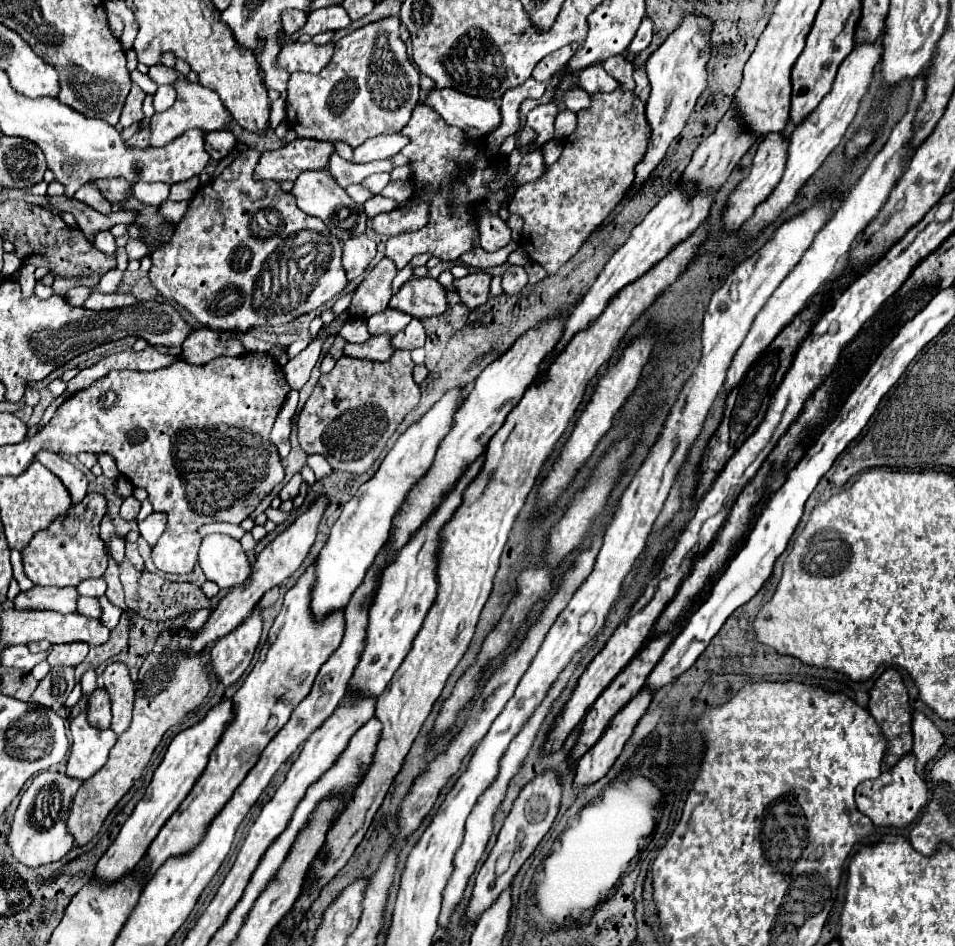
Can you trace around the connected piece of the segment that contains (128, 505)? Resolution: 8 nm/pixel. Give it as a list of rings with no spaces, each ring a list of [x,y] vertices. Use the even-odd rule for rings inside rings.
[[[135,497],[125,499],[125,501],[123,501],[123,505],[121,505],[121,517],[123,517],[125,521],[135,519],[135,517],[137,517],[137,513],[139,513],[139,507],[141,507],[141,503],[139,503]]]

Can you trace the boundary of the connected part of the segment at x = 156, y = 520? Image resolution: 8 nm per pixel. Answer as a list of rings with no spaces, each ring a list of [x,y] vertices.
[[[151,513],[145,521],[139,523],[139,533],[153,547],[157,543],[157,539],[161,537],[161,533],[165,531],[165,523],[167,523],[165,513]]]

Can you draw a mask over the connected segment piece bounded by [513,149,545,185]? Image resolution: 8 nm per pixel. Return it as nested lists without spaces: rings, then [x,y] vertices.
[[[537,149],[537,151],[525,155],[525,159],[519,167],[519,173],[513,177],[513,181],[519,181],[519,185],[523,185],[523,183],[539,179],[543,175],[543,171],[545,171],[543,155],[541,155],[541,149]]]

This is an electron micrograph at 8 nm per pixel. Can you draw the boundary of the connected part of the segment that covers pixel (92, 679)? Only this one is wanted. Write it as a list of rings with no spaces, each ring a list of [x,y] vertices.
[[[87,671],[81,679],[82,694],[89,697],[97,689],[97,677],[95,677],[95,671]]]

